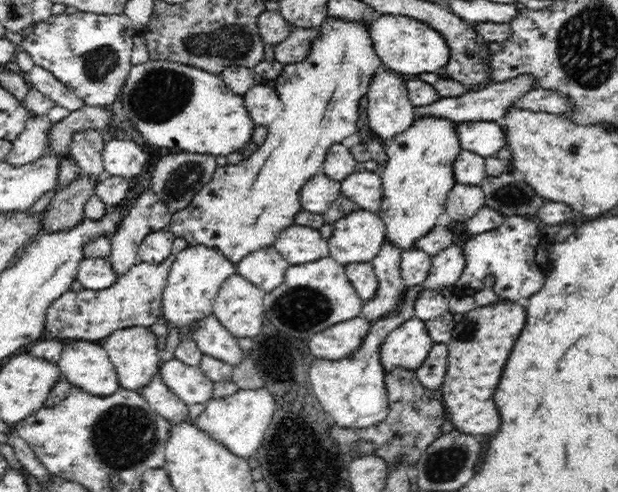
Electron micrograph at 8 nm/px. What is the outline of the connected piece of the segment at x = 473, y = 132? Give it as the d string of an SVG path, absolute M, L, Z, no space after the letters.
M473 121L456 126L457 138L462 150L481 157L496 156L506 146L506 134L501 122Z

